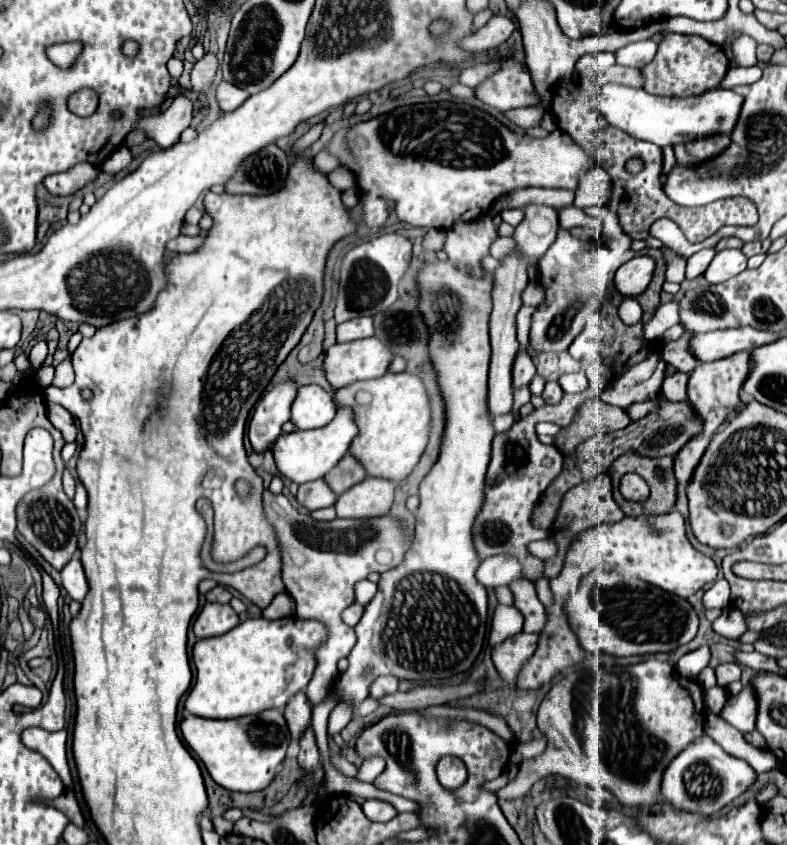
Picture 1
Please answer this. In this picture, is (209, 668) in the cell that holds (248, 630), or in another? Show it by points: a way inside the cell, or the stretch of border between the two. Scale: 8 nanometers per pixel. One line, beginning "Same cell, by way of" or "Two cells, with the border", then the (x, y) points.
Same cell, by way of (235, 652)

